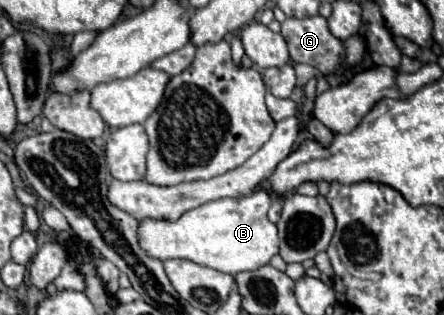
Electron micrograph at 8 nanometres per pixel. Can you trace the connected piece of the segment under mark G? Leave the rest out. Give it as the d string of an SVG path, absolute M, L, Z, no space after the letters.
M322 16L286 18L282 22L282 36L292 62L310 64L324 76L336 72L344 60L344 44L332 36Z

